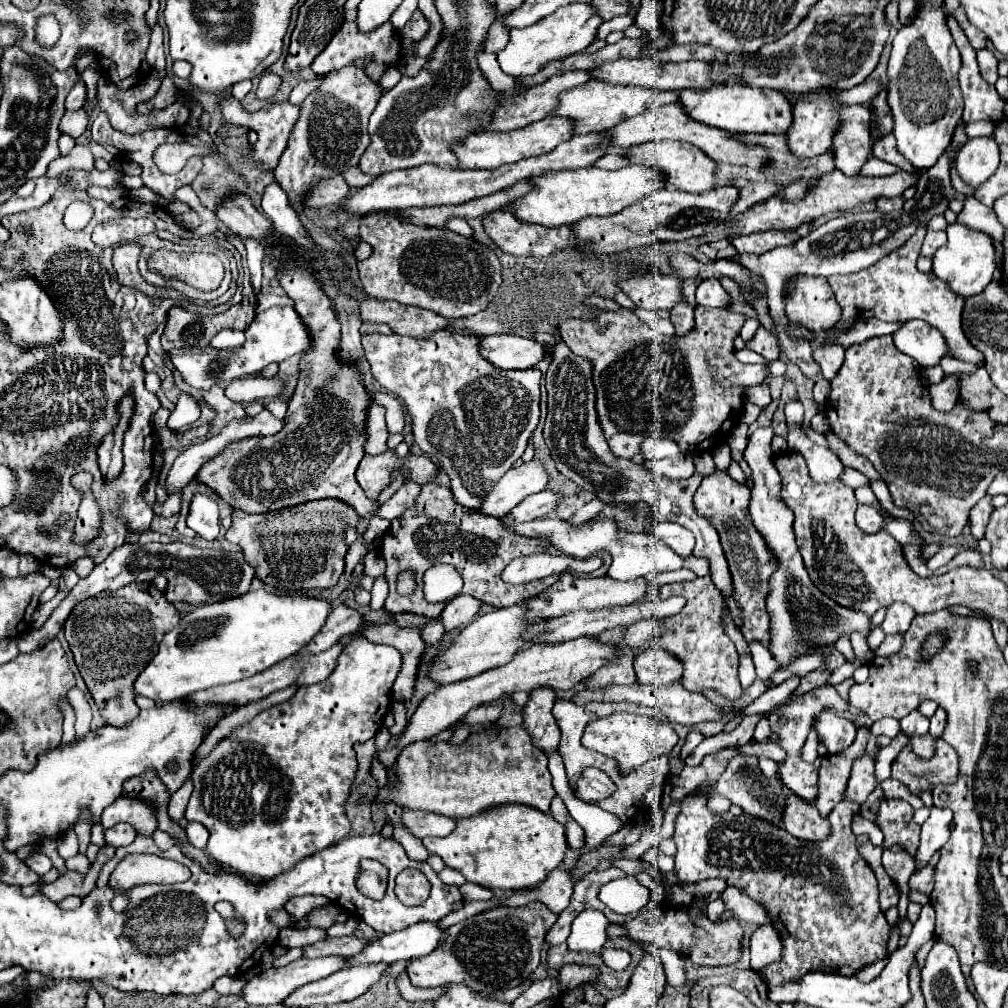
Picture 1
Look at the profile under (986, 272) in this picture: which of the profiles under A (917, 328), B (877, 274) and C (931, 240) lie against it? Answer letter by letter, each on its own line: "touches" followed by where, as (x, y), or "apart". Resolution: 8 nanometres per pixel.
A: apart
B: touches (947, 285)
C: touches (943, 245)

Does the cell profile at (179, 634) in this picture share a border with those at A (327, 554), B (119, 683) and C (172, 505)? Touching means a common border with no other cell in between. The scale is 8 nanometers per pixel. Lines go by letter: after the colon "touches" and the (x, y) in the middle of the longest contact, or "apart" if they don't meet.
A: touches (276, 591)
B: touches (154, 656)
C: apart

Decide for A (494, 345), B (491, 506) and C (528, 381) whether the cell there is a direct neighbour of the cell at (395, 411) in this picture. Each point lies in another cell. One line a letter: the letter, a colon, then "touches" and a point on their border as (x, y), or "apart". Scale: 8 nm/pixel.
A: apart
B: apart
C: touches (399, 400)

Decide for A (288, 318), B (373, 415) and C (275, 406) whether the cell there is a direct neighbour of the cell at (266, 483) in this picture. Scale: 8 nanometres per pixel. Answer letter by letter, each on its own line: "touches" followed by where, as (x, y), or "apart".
A: touches (307, 328)
B: touches (362, 429)
C: touches (286, 411)

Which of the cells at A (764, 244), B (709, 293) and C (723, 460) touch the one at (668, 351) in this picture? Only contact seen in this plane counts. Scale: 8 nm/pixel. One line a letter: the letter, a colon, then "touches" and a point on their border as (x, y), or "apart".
A: apart
B: touches (710, 306)
C: touches (718, 446)

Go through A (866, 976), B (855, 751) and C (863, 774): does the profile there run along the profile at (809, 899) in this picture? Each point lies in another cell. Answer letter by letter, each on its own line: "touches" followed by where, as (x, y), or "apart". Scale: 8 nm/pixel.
A: touches (869, 964)
B: touches (834, 807)
C: touches (850, 801)

